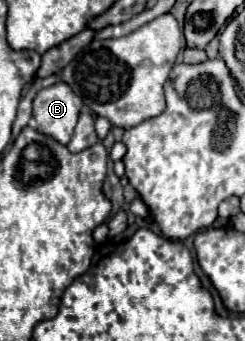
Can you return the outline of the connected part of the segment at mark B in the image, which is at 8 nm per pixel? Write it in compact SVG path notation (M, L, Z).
M54 84L42 88L32 106L32 114L38 122L38 132L54 138L60 144L68 144L78 122L82 100L66 88L66 84Z

